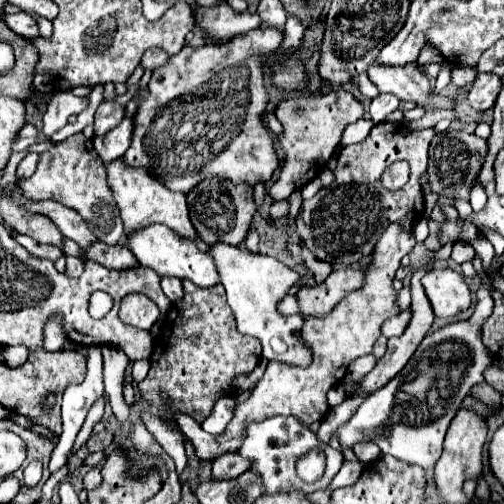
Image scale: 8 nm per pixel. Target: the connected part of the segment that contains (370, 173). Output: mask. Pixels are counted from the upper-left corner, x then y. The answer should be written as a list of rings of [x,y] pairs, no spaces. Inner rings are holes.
[[[386,121],[374,125],[362,143],[342,147],[334,169],[334,183],[320,189],[312,199],[304,199],[300,207],[296,225],[302,245],[320,261],[352,265],[374,251],[374,245],[390,223],[398,221],[406,229],[412,229],[422,219],[424,211],[424,195],[418,177],[426,171],[428,145],[432,137],[434,129],[408,131],[402,123]],[[400,159],[410,163],[410,181],[398,191],[388,191],[382,187],[380,175],[390,163]]]

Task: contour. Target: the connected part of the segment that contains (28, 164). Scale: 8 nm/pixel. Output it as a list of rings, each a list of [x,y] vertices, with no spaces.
[[[28,153],[28,155],[20,161],[20,165],[18,165],[18,169],[16,169],[16,177],[18,177],[18,179],[28,179],[28,177],[36,171],[36,163],[38,163],[38,153]]]

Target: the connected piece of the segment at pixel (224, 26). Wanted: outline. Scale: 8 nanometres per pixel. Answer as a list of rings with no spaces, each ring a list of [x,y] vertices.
[[[228,3],[218,7],[202,7],[196,15],[196,25],[204,31],[204,37],[234,37],[260,27],[262,19],[256,13],[236,13]]]

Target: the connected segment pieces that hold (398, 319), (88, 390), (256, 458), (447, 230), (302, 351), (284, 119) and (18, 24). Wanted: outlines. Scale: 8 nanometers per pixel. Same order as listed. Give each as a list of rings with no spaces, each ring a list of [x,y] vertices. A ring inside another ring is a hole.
[[[410,309],[402,311],[400,315],[388,319],[384,325],[382,325],[382,335],[386,337],[394,337],[394,335],[402,335],[402,331],[406,329],[406,323],[410,321]]]
[[[88,347],[88,373],[84,383],[70,385],[64,391],[62,401],[62,423],[64,431],[60,435],[60,441],[56,449],[52,451],[50,459],[50,473],[60,469],[66,463],[66,453],[72,449],[74,439],[88,415],[88,409],[104,395],[104,383],[102,383],[102,353],[100,347]]]
[[[270,417],[258,423],[248,423],[246,427],[246,437],[244,443],[240,447],[240,455],[246,459],[252,459],[252,471],[256,471],[262,477],[262,483],[266,487],[264,493],[276,493],[276,491],[306,491],[306,493],[314,493],[318,489],[328,487],[328,483],[334,479],[334,475],[340,471],[342,467],[342,453],[336,451],[330,445],[324,445],[318,441],[318,437],[304,425],[300,425],[300,421],[296,417]],[[308,449],[326,449],[326,471],[324,475],[314,481],[314,483],[304,483],[298,473],[296,473],[296,461],[308,451]]]
[[[462,219],[458,223],[452,223],[452,221],[446,221],[442,223],[442,229],[440,229],[440,241],[442,243],[448,243],[448,241],[456,241],[458,235],[462,231]]]
[[[216,243],[214,247],[210,247],[208,253],[214,257],[216,269],[222,279],[220,283],[228,293],[228,305],[234,311],[238,331],[260,339],[262,355],[266,359],[296,367],[308,367],[312,355],[306,343],[302,343],[302,315],[286,317],[278,313],[278,303],[288,295],[288,289],[300,279],[300,275],[274,257],[250,253],[244,245],[232,247],[226,243]]]
[[[336,89],[330,93],[290,97],[280,101],[276,107],[276,117],[284,125],[284,133],[278,139],[286,157],[278,181],[270,187],[270,197],[274,201],[288,199],[292,191],[312,181],[328,165],[328,159],[334,155],[336,147],[340,145],[342,131],[346,129],[346,125],[362,119],[362,115],[364,115],[362,103],[344,89]]]
[[[20,11],[20,13],[16,13],[16,15],[6,15],[4,21],[6,21],[6,25],[8,25],[14,33],[18,33],[18,35],[22,35],[22,37],[26,37],[26,39],[34,39],[34,37],[40,35],[40,33],[38,33],[38,23],[36,23],[36,19],[34,19],[32,15],[24,13],[24,11]]]

